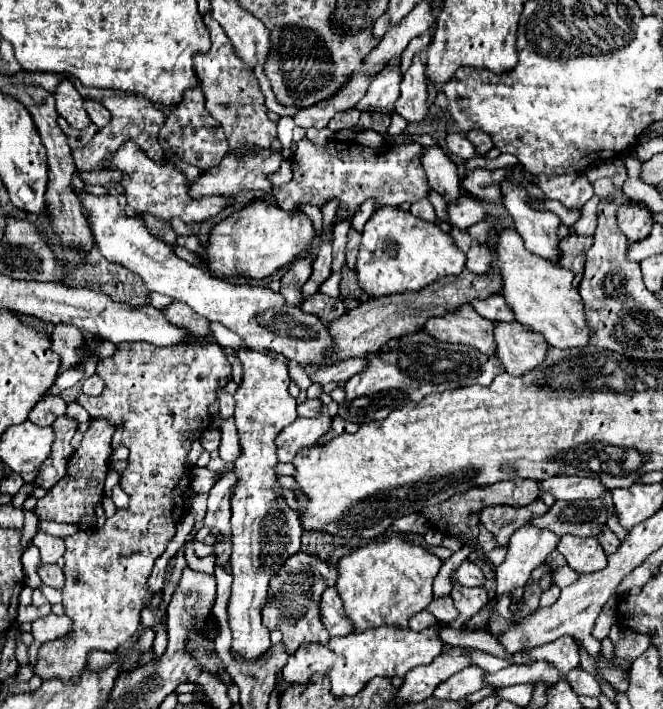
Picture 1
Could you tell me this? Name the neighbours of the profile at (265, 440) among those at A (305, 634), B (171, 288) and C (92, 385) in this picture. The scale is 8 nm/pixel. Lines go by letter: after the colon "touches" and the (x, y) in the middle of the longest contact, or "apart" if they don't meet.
A: touches (268, 587)
B: touches (268, 353)
C: apart

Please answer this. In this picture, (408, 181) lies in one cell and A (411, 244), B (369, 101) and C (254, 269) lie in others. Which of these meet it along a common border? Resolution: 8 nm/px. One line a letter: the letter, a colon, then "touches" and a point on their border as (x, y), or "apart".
A: touches (388, 205)
B: apart
C: touches (285, 210)

